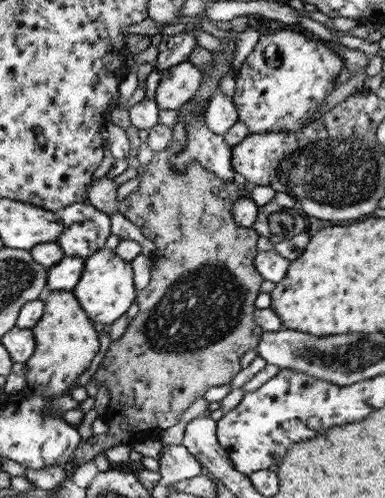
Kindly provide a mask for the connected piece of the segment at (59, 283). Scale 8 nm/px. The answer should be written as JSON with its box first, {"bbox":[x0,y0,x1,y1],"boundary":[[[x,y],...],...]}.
{"bbox":[46,257,84,292],"boundary":[[[63,257],[48,268],[46,292],[53,290],[73,290],[79,282],[84,267],[84,259]]]}

